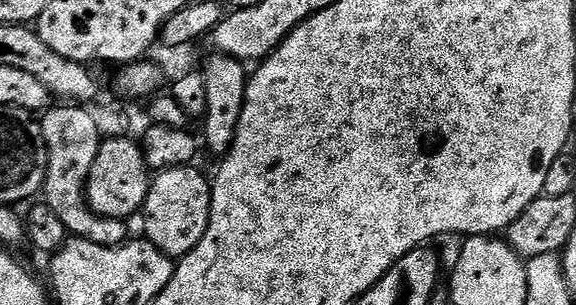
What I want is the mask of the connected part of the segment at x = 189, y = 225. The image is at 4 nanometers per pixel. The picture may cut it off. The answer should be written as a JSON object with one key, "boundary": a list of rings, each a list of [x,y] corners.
{"boundary":[[[187,165],[157,172],[153,176],[146,203],[140,212],[142,227],[146,230],[143,231],[145,239],[156,245],[160,253],[175,261],[192,253],[192,249],[200,245],[200,237],[204,237],[208,229],[212,183],[196,168],[197,166]]]}

